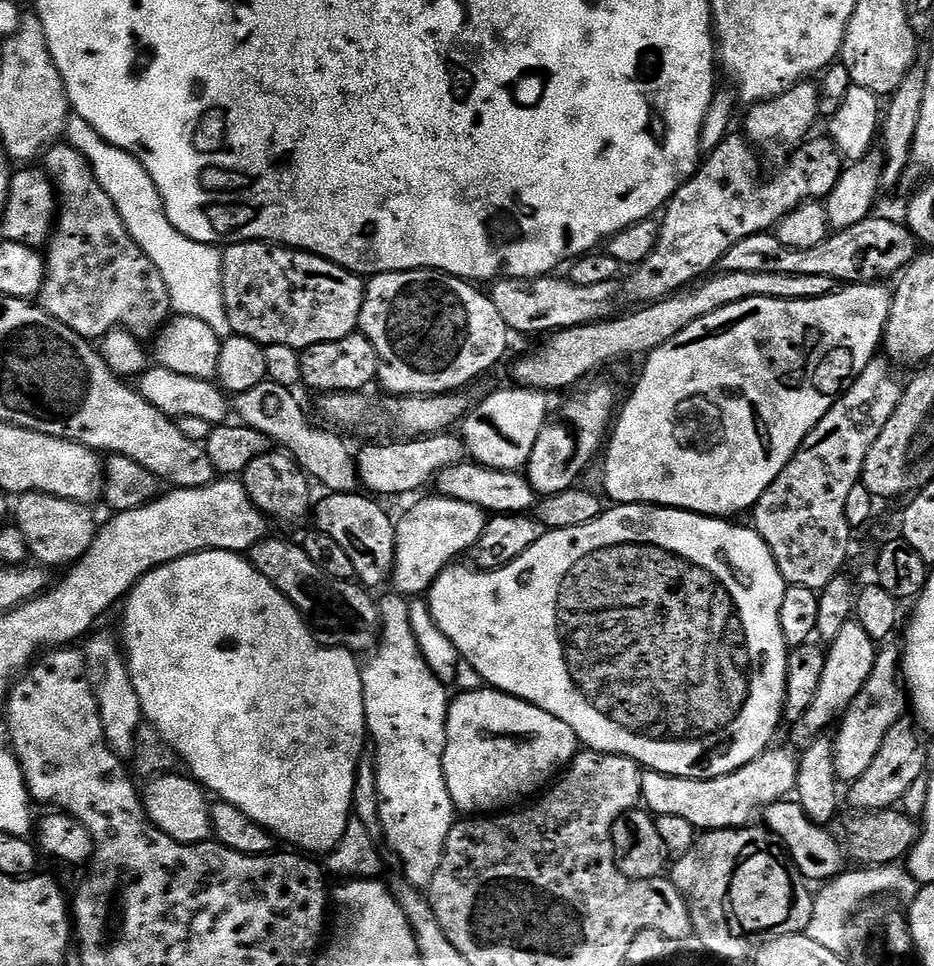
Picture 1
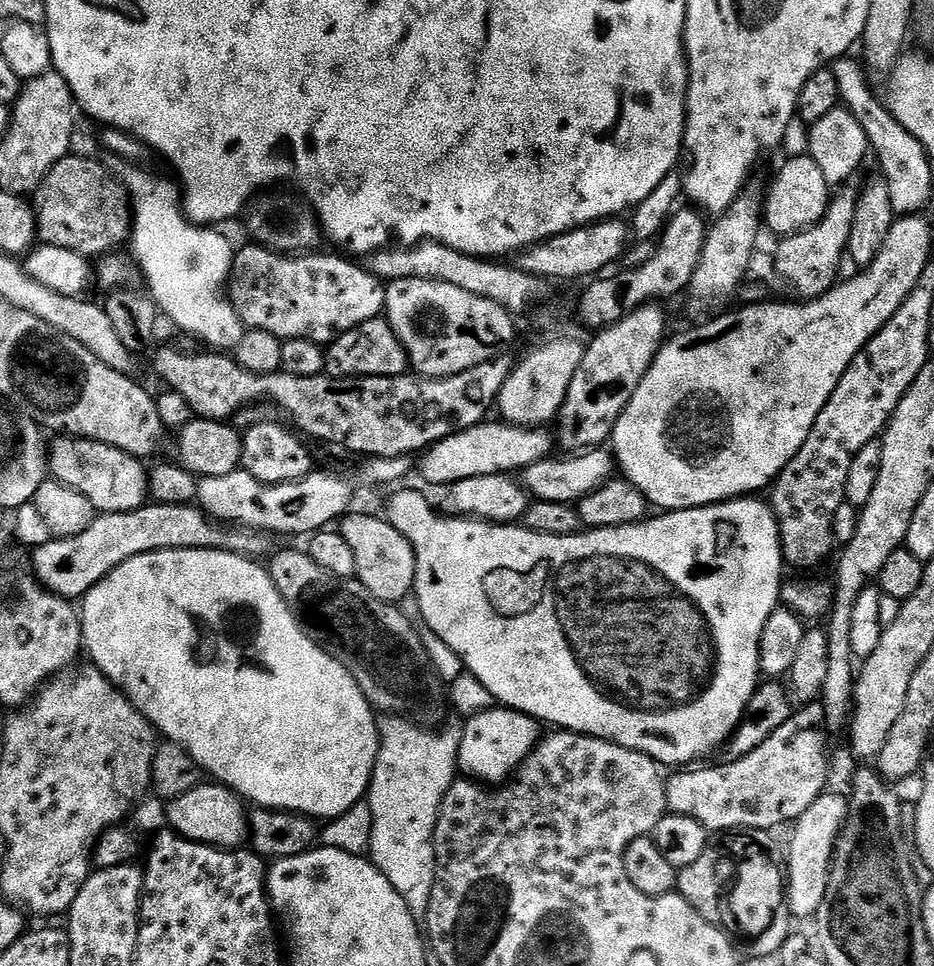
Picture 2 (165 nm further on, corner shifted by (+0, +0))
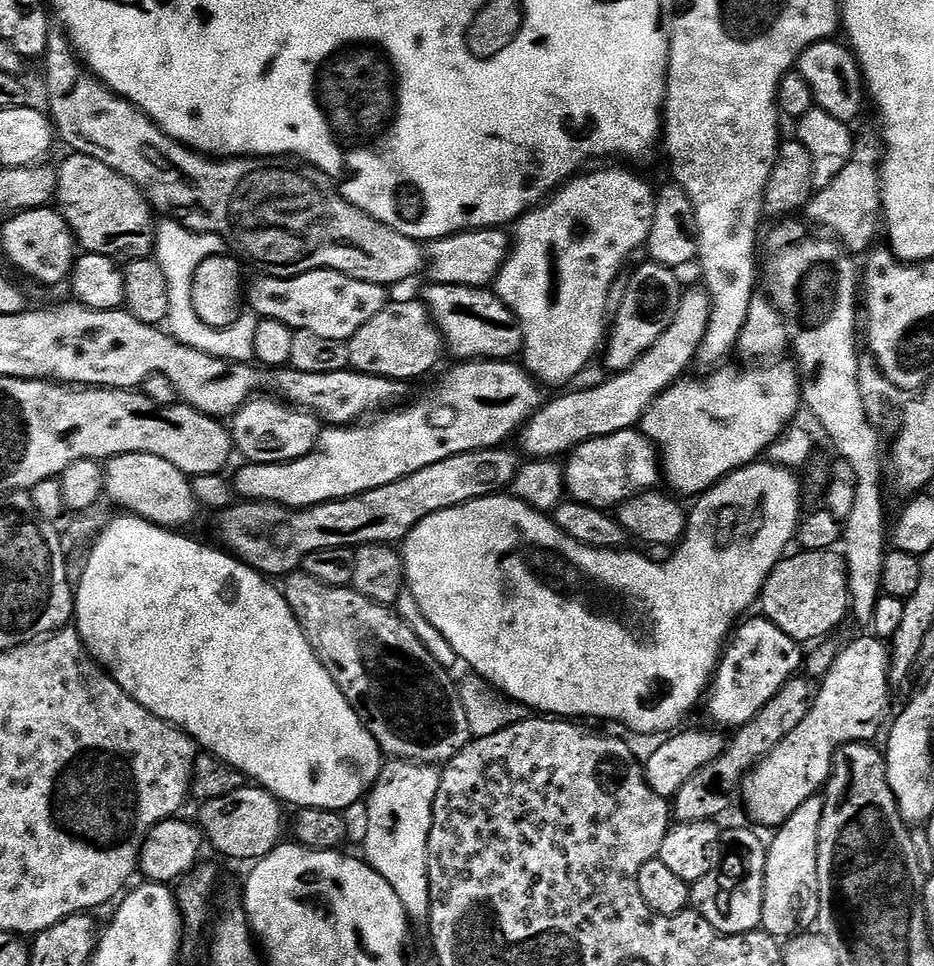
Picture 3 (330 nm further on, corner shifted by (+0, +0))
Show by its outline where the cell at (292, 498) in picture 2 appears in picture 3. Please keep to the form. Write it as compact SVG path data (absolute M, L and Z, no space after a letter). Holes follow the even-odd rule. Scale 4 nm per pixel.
M474 360L471 362L460 362L452 368L433 388L428 388L416 401L405 403L403 406L397 407L395 410L385 411L383 414L377 415L375 418L369 419L367 422L357 422L351 426L328 426L321 431L318 442L314 446L314 450L310 450L310 454L306 454L297 460L291 460L285 464L250 464L245 463L244 468L240 468L236 472L236 480L234 479L234 492L241 501L259 502L261 504L280 504L284 508L312 508L315 504L325 504L331 500L345 500L351 496L357 496L363 492L370 490L378 490L378 486L390 486L390 482L398 482L402 478L406 478L410 474L414 474L418 470L422 470L426 466L434 466L434 462L442 462L442 458L454 458L454 454L466 454L474 450L482 450L483 448L498 448L505 443L504 439L508 435L515 433L517 429L528 423L528 417L540 407L542 397L541 385L519 363L509 362L508 360Z

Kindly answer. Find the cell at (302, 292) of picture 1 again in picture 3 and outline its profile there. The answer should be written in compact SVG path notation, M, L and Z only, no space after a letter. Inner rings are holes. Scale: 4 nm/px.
M310 270L290 278L257 275L257 280L246 288L246 304L261 320L273 320L290 326L295 331L310 330L322 338L349 341L374 314L390 303L389 289L382 284L362 282L334 270Z

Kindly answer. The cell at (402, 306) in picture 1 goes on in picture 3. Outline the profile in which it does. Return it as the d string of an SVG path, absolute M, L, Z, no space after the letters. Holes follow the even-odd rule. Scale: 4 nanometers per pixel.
M429 283L429 288L422 295L423 303L428 313L432 315L432 321L440 332L440 338L445 349L448 348L460 362L474 360L508 360L521 351L524 347L524 329L516 320L515 314L496 297L495 291L488 288L463 288L462 286L450 286L449 284Z

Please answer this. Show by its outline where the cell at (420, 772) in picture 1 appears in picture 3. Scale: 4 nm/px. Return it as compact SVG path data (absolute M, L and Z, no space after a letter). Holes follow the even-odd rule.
M389 759L366 796L369 825L362 843L363 859L390 882L413 925L425 925L429 916L428 839L440 774L441 769L431 764Z

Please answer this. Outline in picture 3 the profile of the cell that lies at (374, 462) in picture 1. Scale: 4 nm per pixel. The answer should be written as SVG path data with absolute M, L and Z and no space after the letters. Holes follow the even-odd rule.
M696 286L689 292L687 289L680 297L674 322L670 322L662 338L658 338L658 342L654 342L654 346L650 346L650 350L634 362L634 366L625 372L609 375L609 380L597 388L568 392L549 404L548 401L541 403L528 417L528 423L519 429L518 437L525 452L523 455L533 460L560 458L587 440L635 429L648 413L648 407L677 380L685 379L687 372L684 371L693 367L711 313L712 297L703 287Z

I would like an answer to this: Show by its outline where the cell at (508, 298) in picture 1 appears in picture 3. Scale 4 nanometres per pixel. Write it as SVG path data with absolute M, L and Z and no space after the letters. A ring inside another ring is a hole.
M60 30L49 31L48 34L48 50L42 57L44 63L44 76L48 79L48 108L47 115L50 117L54 131L73 153L89 156L90 158L98 158L98 162L106 162L106 166L110 166L110 170L114 170L119 176L125 176L140 193L148 199L149 204L157 213L161 212L161 217L171 218L176 223L181 224L184 228L188 228L192 232L202 232L205 236L221 236L225 245L237 257L249 260L254 267L265 276L281 276L282 278L290 278L298 274L306 274L310 270L334 270L338 274L346 274L350 278L358 278L362 282L374 282L385 286L393 286L392 284L400 284L403 280L412 280L419 272L423 273L426 268L426 252L417 241L410 239L406 234L398 234L390 226L386 226L382 222L378 222L373 216L368 216L360 208L356 208L348 203L343 196L340 195L335 184L324 175L318 168L311 166L296 166L300 168L283 168L283 163L277 162L272 158L209 158L199 152L193 152L192 149L179 144L174 138L170 138L157 124L144 112L136 108L128 100L123 100L116 93L112 92L108 87L91 75L84 74L81 80L76 80L72 84L72 89L68 92L68 68L72 68L78 64L78 57L65 33Z

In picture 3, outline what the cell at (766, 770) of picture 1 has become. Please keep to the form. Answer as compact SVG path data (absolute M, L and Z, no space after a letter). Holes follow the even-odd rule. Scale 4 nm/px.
M871 634L860 636L837 651L830 670L819 681L820 689L817 692L815 689L812 709L806 714L806 718L802 718L802 722L798 722L798 730L790 730L790 734L786 734L786 738L778 742L771 754L764 757L742 781L744 808L753 820L753 825L761 824L764 828L775 830L785 824L790 814L794 814L794 810L798 810L798 806L806 802L806 798L817 795L823 789L831 775L832 758L843 744L875 741L875 736L880 732L880 723L888 712L889 663L889 645Z

